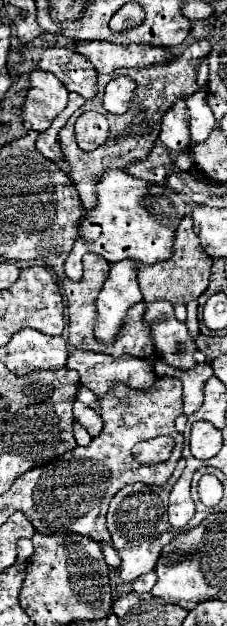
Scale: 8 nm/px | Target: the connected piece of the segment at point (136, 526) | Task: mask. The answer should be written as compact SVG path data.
M180 460L172 478L168 480L166 486L146 486L146 484L128 484L126 488L122 488L114 500L110 502L108 508L108 530L112 534L112 544L118 552L118 556L122 558L122 566L120 566L120 578L124 582L132 582L136 580L140 574L152 572L156 566L156 560L160 556L160 550L176 538L178 532L174 526L170 526L168 522L168 492L172 490L174 482L180 478L182 470L184 470L186 462Z

